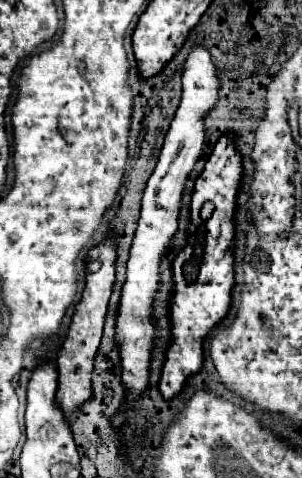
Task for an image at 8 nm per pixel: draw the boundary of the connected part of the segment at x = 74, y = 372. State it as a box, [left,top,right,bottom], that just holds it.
[56,234,116,418]

